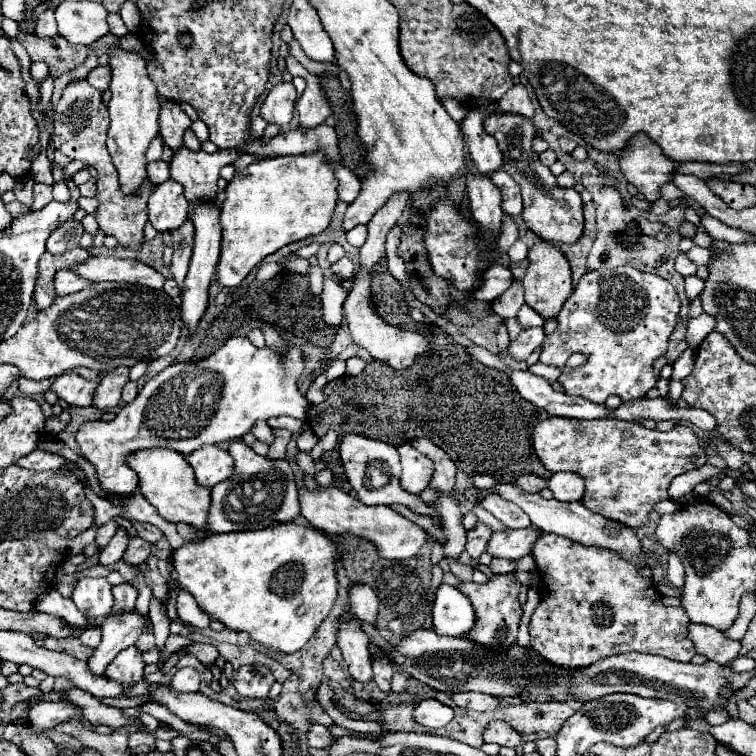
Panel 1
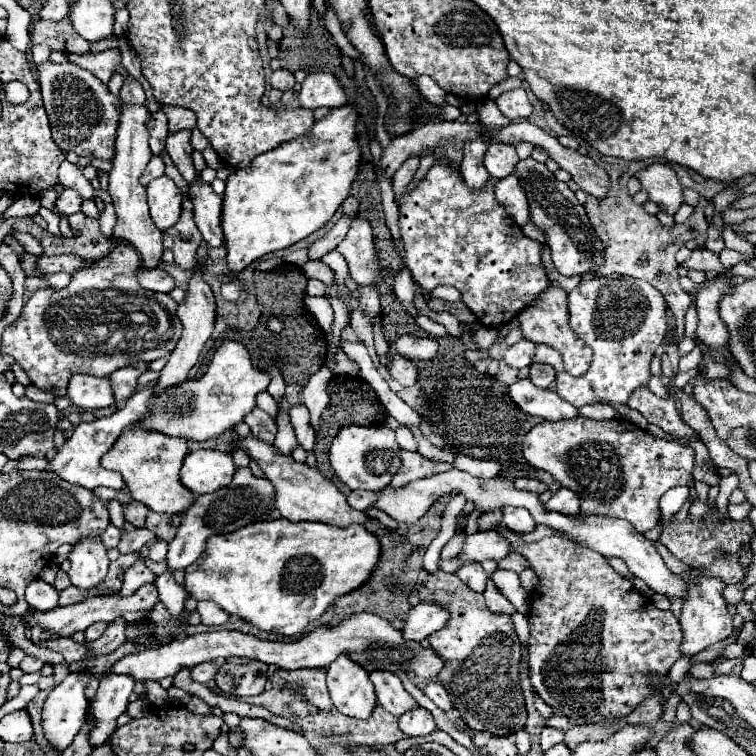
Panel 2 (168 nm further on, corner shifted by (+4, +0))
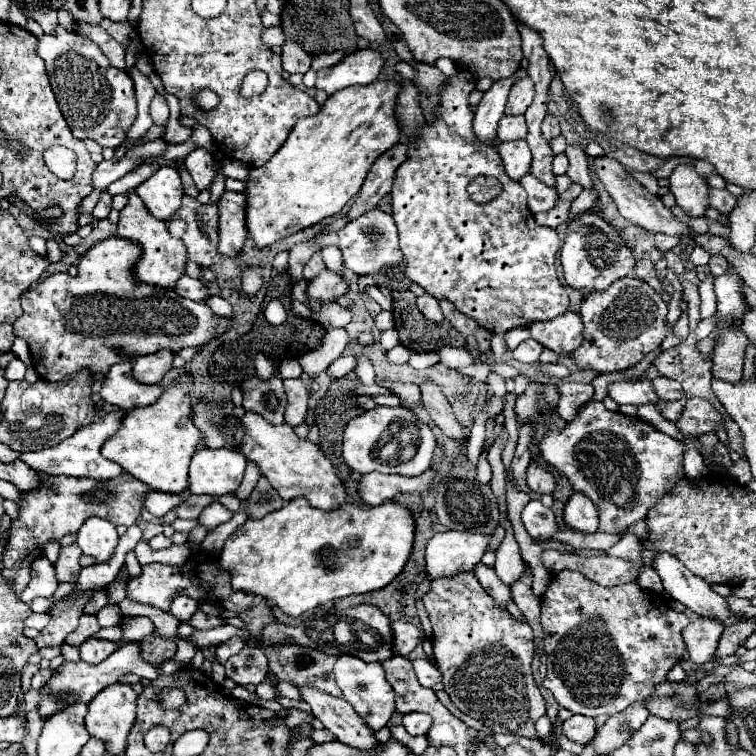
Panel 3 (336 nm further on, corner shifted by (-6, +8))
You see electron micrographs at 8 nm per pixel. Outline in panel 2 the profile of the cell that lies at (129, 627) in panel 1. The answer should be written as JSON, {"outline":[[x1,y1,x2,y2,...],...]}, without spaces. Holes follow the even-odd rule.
{"outline":[[88,671,68,675,60,685,56,685,50,691,50,695,44,701,44,707,42,707,42,731,44,731,44,737,46,737,48,745,52,749,56,749,58,753,62,753,72,743,72,739,76,737,76,733,80,731,80,727,86,721,88,699,84,695,84,689,86,689,86,683,88,683,90,675,92,673,88,673]]}

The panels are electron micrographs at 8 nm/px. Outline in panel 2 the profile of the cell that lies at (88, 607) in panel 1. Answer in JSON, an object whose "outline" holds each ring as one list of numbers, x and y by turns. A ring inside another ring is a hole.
{"outline":[[86,537,84,541,78,541,68,559,70,559,70,579,72,585,80,589,94,589,108,573,110,559,106,555,106,547,100,537]]}

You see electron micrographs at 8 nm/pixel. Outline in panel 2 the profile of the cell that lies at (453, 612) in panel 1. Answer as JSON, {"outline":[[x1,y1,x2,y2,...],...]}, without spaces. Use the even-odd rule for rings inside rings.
{"outline":[[418,603,416,607,410,609,410,615,406,619,402,633,404,637,408,637,408,641,420,643,436,629,442,629,448,617,450,613,446,609,440,609,434,603]]}

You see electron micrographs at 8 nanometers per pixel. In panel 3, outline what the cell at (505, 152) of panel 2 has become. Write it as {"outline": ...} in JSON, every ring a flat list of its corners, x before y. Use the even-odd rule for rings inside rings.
{"outline":[[524,139,508,141,508,143,498,143,498,153,502,157,506,173,514,181,518,181,520,177,524,177,530,171,532,155,530,155,530,147,528,147,528,143]]}

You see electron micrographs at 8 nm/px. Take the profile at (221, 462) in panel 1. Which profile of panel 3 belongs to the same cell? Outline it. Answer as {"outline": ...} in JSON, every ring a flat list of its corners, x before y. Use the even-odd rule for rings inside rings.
{"outline":[[204,447,192,455,190,461,190,493,206,495,226,495,234,493,240,487,248,459,242,453,226,449]]}

